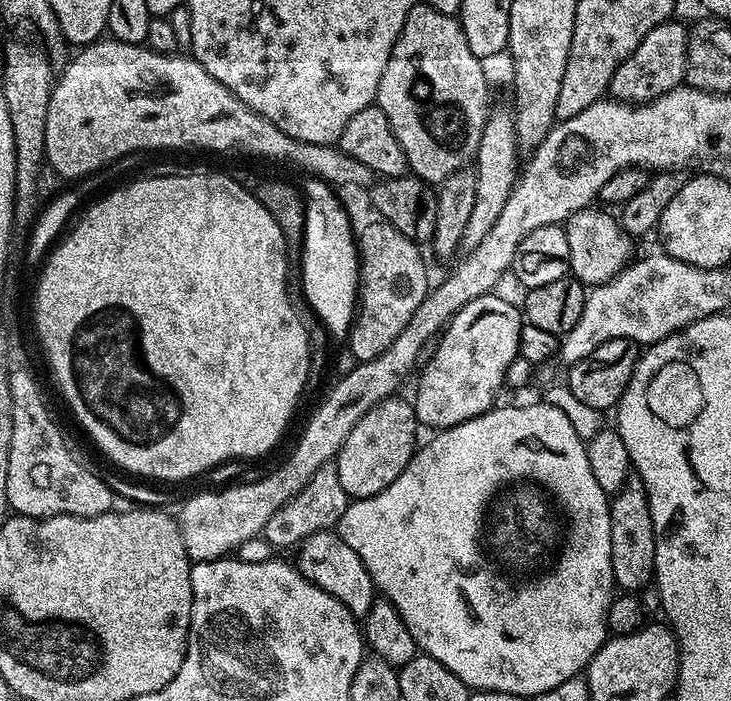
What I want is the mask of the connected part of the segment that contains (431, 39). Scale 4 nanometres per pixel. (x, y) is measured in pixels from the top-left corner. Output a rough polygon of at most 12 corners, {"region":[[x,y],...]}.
{"region":[[417,2],[375,107],[439,186],[476,159],[488,76],[459,19]]}

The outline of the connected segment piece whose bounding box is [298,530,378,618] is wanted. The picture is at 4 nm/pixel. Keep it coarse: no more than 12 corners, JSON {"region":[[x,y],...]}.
{"region":[[335,531],[299,545],[300,573],[367,616],[378,598],[362,558]]}

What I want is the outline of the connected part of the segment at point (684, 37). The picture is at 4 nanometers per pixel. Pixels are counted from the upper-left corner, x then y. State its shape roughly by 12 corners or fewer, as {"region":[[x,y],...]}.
{"region":[[660,24],[614,70],[611,95],[646,104],[681,87],[687,27]]}

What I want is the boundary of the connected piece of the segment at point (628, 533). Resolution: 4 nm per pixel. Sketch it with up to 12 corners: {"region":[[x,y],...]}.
{"region":[[628,478],[611,497],[612,579],[649,587],[656,543],[648,495]]}

